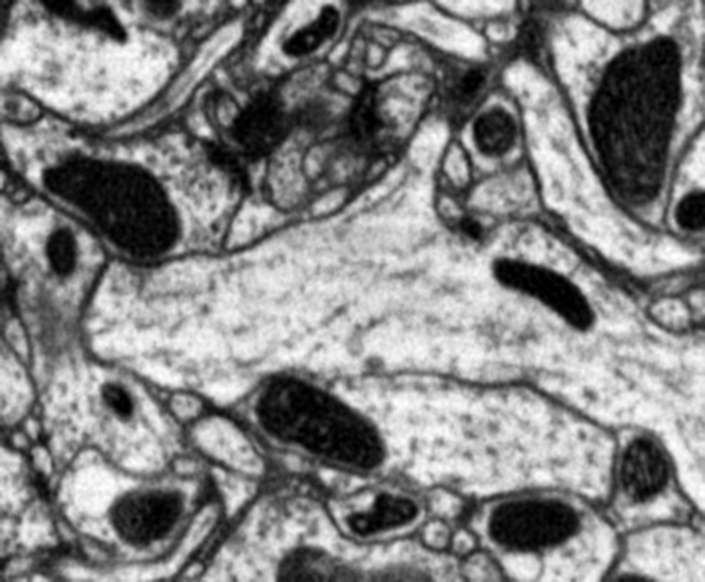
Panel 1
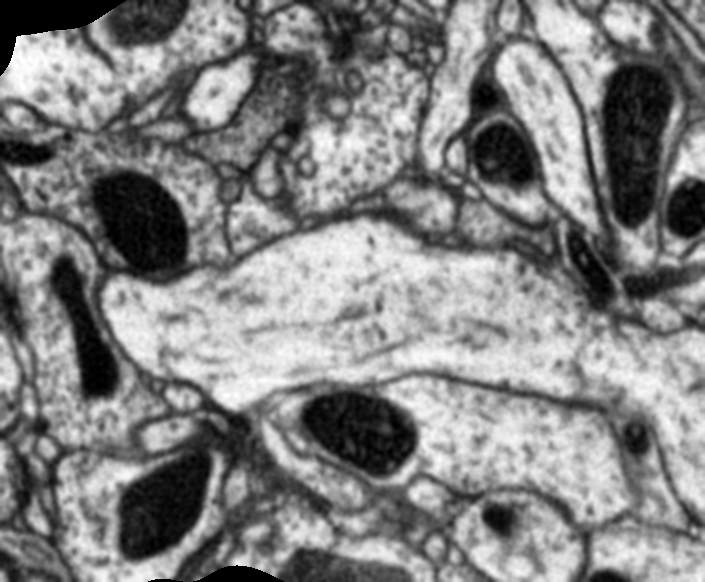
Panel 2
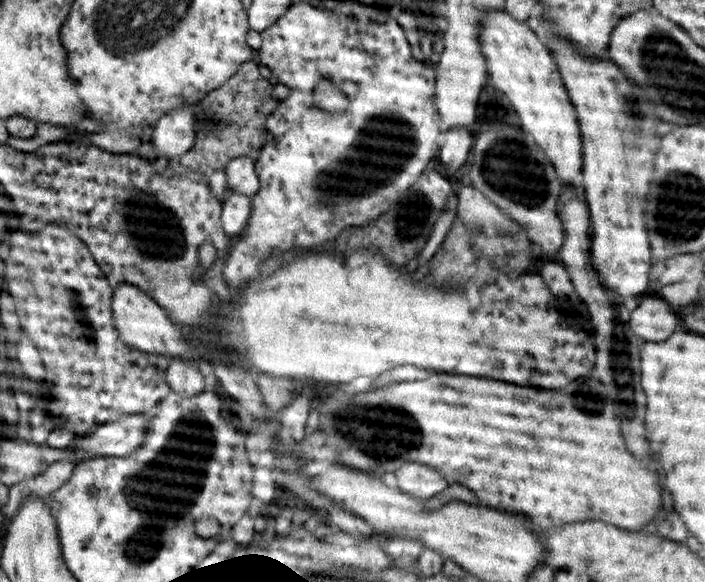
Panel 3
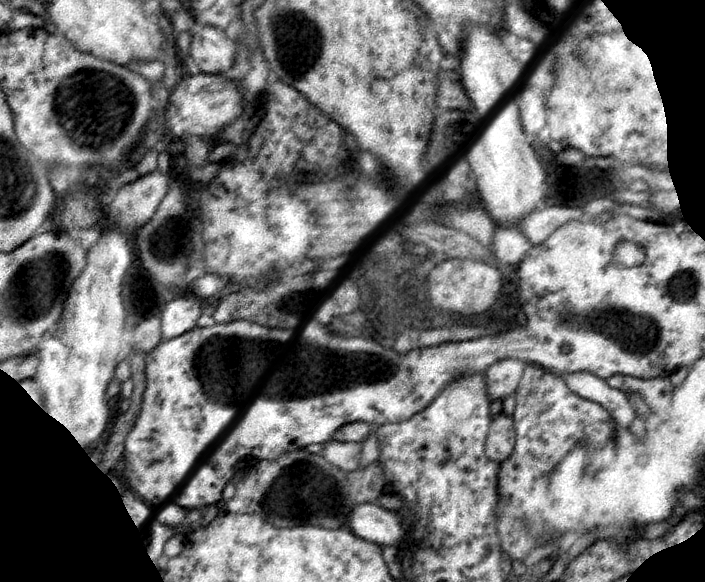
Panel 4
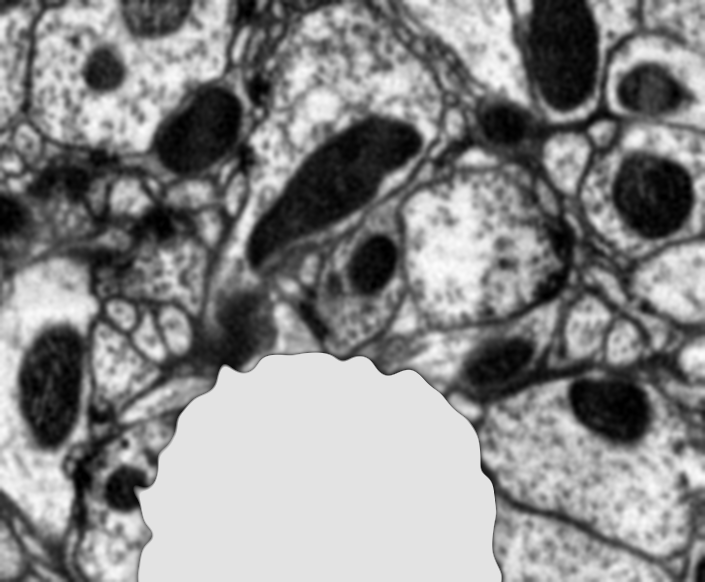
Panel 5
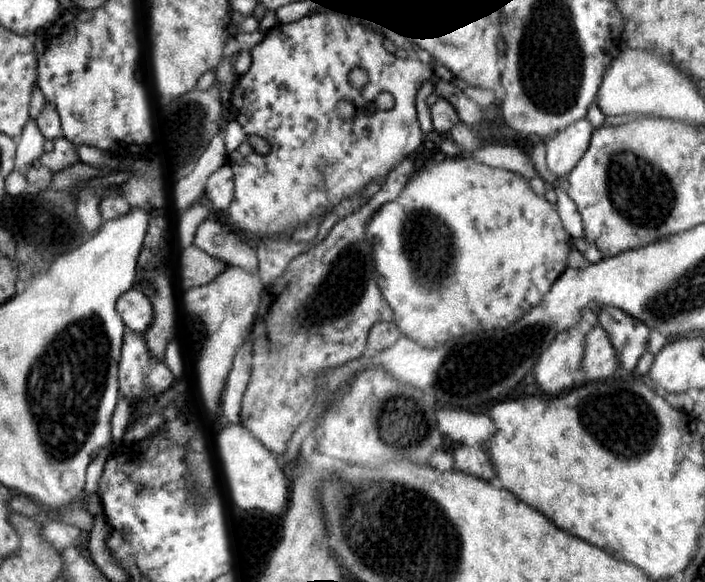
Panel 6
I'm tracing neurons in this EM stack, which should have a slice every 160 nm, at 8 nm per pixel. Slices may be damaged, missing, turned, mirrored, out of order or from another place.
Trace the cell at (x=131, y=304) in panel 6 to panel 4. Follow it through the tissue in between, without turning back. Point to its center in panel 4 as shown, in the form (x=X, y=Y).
(x=500, y=437)

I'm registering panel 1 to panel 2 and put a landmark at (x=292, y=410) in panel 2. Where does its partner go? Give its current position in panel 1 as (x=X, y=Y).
(x=292, y=410)

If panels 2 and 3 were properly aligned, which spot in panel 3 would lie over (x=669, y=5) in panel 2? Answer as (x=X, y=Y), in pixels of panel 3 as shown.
(x=670, y=6)

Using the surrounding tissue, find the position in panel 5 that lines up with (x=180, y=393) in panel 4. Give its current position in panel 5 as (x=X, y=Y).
(x=399, y=89)

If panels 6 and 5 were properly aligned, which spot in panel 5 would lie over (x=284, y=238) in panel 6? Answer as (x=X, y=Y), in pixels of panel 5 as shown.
(x=297, y=236)

